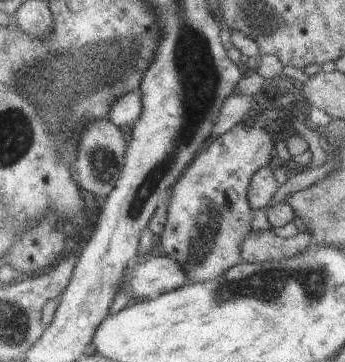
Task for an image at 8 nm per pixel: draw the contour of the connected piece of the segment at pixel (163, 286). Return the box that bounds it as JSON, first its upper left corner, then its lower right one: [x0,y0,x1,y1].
[122,257,189,300]

